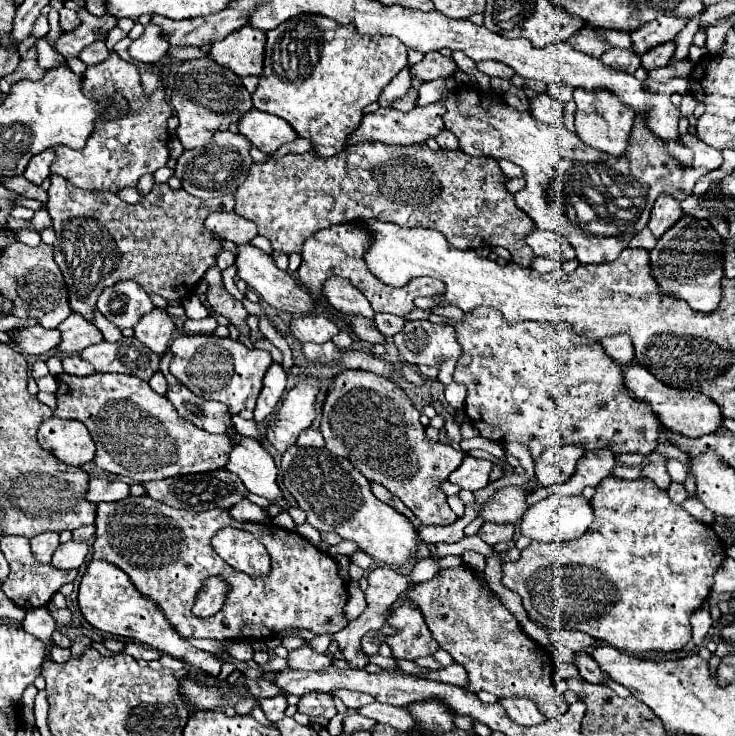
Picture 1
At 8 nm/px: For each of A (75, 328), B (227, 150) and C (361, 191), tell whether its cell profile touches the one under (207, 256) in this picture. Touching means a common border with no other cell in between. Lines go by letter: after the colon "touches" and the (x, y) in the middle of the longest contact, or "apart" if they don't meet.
A: touches (82, 317)
B: touches (201, 198)
C: touches (233, 200)

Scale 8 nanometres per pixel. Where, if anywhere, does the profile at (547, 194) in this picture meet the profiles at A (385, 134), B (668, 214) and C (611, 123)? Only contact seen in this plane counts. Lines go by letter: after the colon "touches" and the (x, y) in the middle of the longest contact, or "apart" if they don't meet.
A: touches (444, 113)
B: touches (656, 201)
C: touches (602, 150)

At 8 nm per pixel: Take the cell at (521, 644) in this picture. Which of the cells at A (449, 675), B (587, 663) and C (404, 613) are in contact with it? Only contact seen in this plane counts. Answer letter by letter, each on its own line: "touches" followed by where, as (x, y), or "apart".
A: touches (465, 672)
B: apart
C: touches (426, 624)

